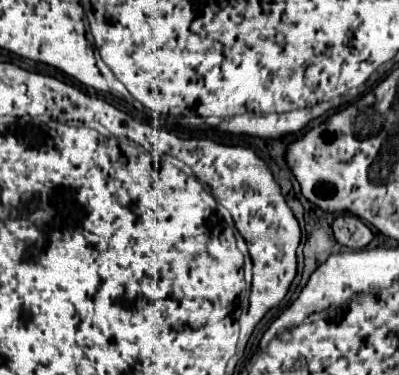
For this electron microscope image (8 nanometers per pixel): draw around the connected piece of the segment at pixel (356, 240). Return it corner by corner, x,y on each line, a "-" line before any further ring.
340,215
334,225
334,237
340,245
350,249
364,249
372,241
372,231
356,215

